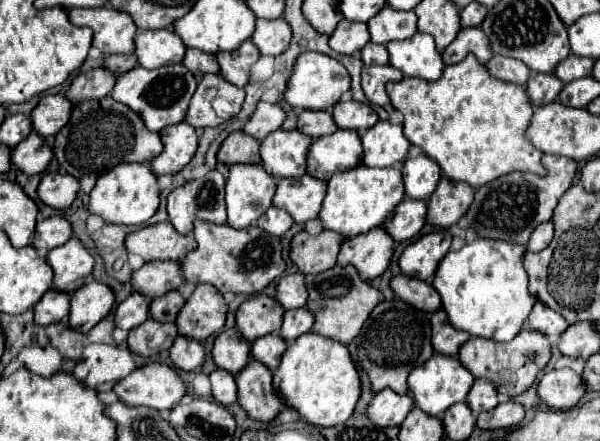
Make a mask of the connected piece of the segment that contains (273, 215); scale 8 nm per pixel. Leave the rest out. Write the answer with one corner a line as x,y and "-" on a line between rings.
270,207
260,219
258,219
258,227
264,229
266,233
272,233
272,235
284,235
290,227
292,227
292,217
290,213
286,213
286,209
278,209
278,207

